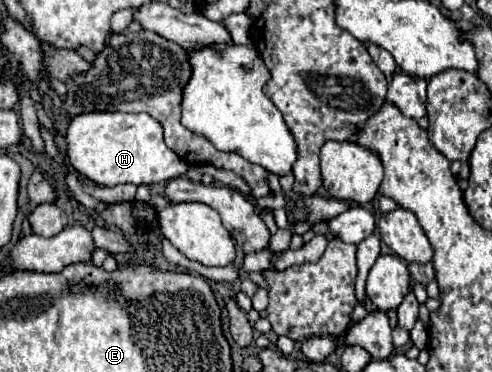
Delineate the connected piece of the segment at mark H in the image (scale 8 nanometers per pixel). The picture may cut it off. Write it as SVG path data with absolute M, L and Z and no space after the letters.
M90 112L86 116L76 116L70 122L66 142L70 164L100 186L116 186L126 182L136 186L154 184L184 176L188 172L188 164L164 144L162 124L150 114Z

